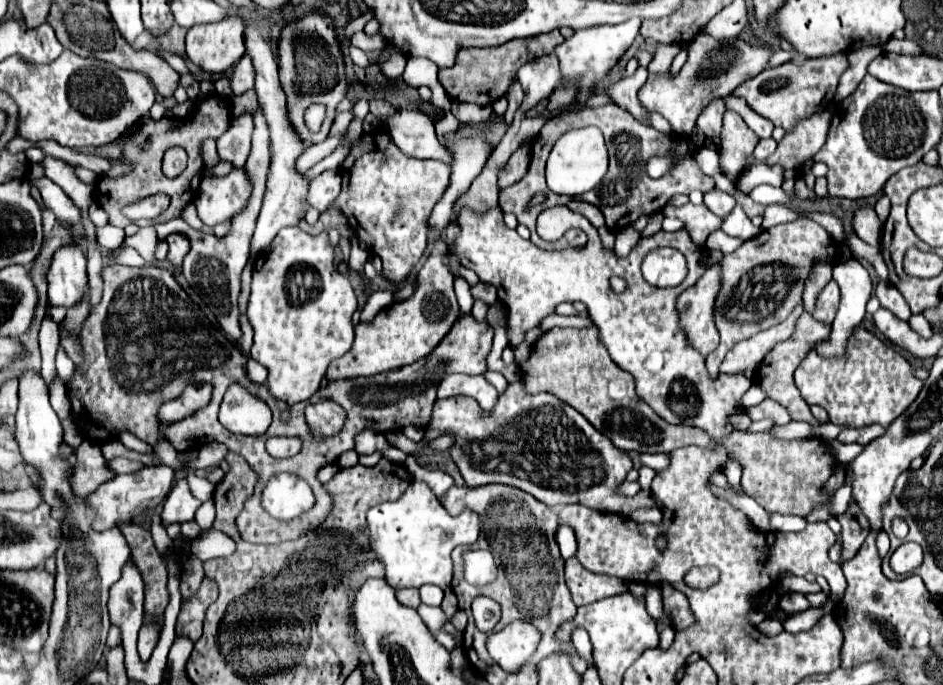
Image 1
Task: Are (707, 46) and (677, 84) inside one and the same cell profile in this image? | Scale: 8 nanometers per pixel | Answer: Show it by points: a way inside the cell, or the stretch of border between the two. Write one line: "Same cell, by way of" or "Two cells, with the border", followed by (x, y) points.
Same cell, by way of (694, 65)

